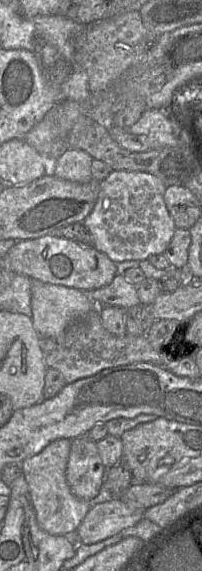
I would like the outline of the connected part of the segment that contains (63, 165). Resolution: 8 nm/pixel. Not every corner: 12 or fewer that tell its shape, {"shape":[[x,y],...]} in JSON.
{"shape":[[67,149],[56,158],[53,175],[72,182],[93,179],[93,158]]}

